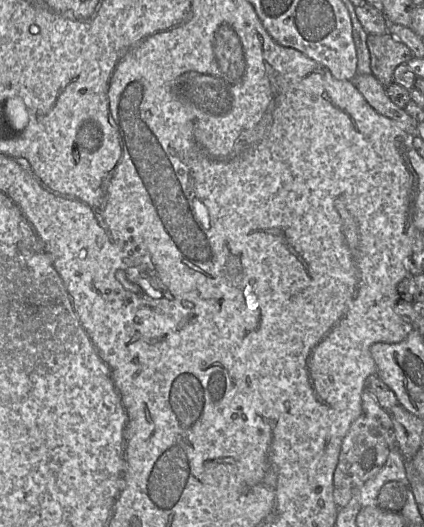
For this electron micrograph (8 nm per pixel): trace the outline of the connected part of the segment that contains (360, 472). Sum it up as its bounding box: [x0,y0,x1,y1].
[333,390,398,509]

